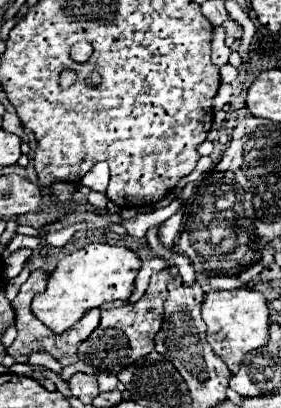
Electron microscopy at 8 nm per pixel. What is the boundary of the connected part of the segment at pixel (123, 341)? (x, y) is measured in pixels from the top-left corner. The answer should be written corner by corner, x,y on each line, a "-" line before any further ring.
161,270
157,276
153,276
153,284
159,282
159,290
157,290
157,286
151,286
153,290
147,290
141,296
141,300
137,300
135,304
127,304
127,306
115,308
115,310
103,310
101,324
91,332
91,336
87,340
83,340
79,344
77,358
87,362
89,366
97,368
97,372
119,374
129,364
147,356
155,348
155,336
163,324
163,316
165,316
163,304
169,296
167,284
171,280
173,280
173,276
167,270

